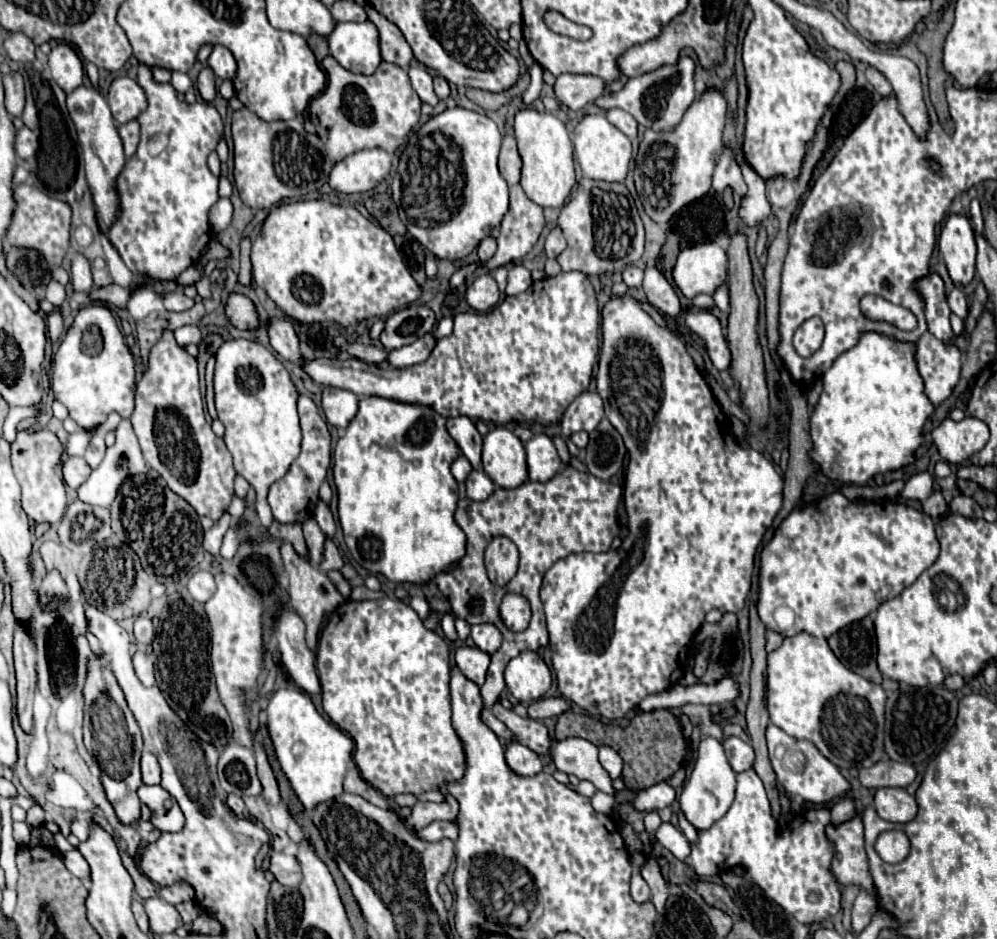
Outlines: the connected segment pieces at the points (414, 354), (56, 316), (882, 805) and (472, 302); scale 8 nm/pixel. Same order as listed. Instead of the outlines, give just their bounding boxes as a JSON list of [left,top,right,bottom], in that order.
[[388,333,436,367],[48,307,64,341],[874,787,918,823],[466,275,500,311]]

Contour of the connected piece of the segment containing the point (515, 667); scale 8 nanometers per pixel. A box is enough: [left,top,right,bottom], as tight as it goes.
[504,651,552,705]

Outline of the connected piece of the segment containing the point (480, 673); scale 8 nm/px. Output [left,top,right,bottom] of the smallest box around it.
[454,645,490,685]

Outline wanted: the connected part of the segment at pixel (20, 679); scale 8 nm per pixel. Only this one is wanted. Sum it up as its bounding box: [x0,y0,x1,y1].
[14,625,37,731]

